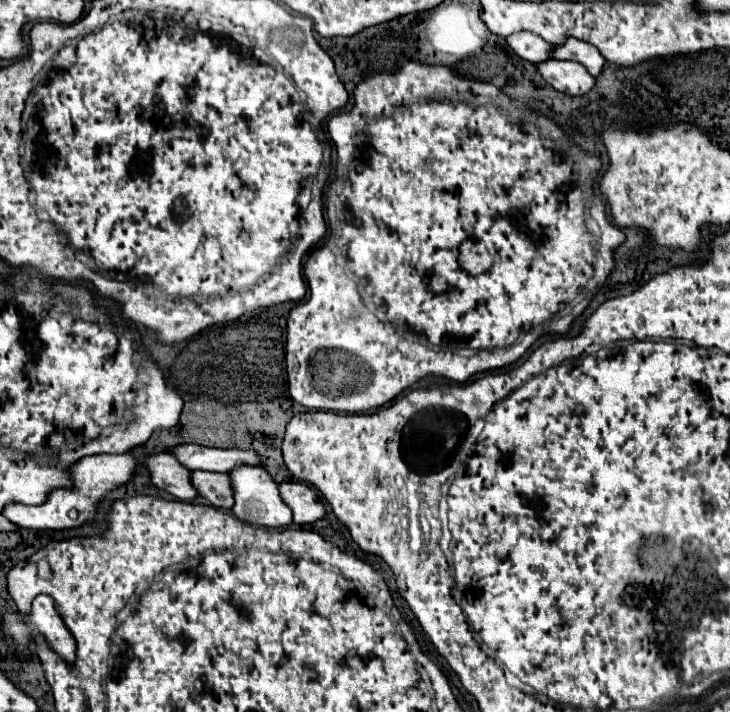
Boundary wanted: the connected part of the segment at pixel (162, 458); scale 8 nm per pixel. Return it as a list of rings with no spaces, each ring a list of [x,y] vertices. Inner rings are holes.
[[[154,454],[146,456],[144,460],[150,480],[160,490],[170,492],[178,500],[192,500],[196,496],[196,490],[190,484],[190,470],[186,470],[174,456],[170,454]]]

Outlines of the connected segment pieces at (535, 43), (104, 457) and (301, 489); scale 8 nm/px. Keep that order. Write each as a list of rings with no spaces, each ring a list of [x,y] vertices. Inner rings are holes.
[[[516,32],[508,36],[506,42],[522,60],[528,60],[532,64],[538,64],[550,58],[552,46],[544,42],[540,36],[534,36],[532,32]]]
[[[96,454],[96,456],[84,456],[84,460],[78,460],[68,468],[72,488],[56,488],[56,492],[48,494],[48,500],[38,506],[24,506],[24,504],[8,504],[4,508],[4,516],[22,528],[32,530],[64,530],[64,528],[76,528],[84,522],[94,518],[94,510],[100,498],[104,498],[106,492],[112,488],[124,484],[134,474],[136,460],[128,454]]]
[[[282,482],[278,484],[282,500],[292,510],[294,524],[312,524],[324,518],[324,504],[318,500],[316,492],[310,490],[304,482]]]

